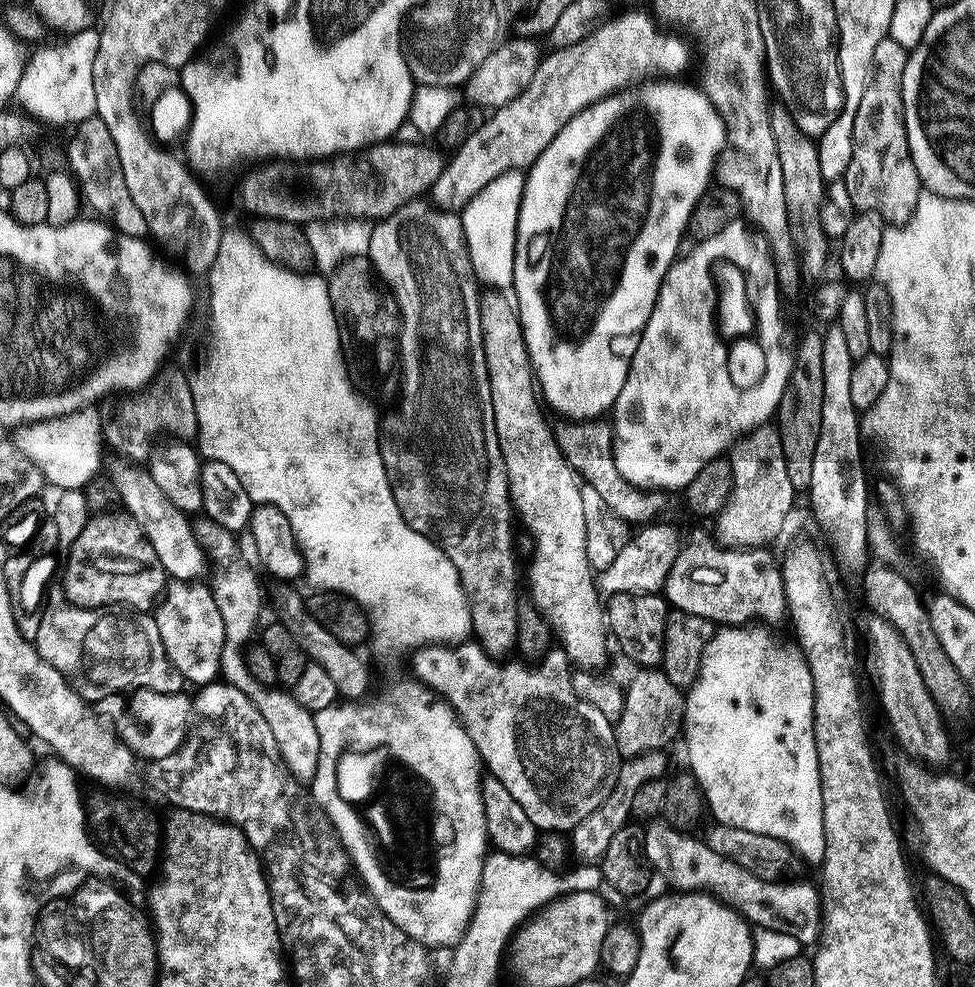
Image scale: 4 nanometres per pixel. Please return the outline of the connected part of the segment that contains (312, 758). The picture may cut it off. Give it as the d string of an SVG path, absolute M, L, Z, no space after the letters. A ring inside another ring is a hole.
M199 519L191 521L192 532L196 536L197 543L200 544L200 549L204 552L207 563L211 565L212 597L218 606L218 614L222 614L222 626L224 627L220 676L224 683L232 684L246 694L249 705L261 712L262 718L266 720L271 733L274 734L279 759L282 761L287 775L301 785L311 785L314 774L318 770L318 754L320 753L320 735L316 717L305 708L298 706L291 691L263 684L256 681L254 675L250 674L250 670L246 666L244 650L253 637L251 634L256 628L256 616L248 609L248 564L244 561L239 546L236 545L237 533L218 526L218 522L214 520Z

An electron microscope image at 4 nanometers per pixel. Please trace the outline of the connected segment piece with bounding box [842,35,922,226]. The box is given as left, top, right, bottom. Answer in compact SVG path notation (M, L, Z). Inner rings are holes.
M889 35L874 49L872 77L868 80L866 94L862 94L858 118L854 120L850 166L846 166L842 177L857 213L878 214L888 226L905 224L922 199L920 175L912 161L904 125L902 74L906 74L909 55L909 49L898 46Z

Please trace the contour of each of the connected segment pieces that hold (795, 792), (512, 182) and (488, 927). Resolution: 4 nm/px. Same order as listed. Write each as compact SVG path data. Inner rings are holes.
M724 626L713 631L712 641L706 646L704 657L700 663L700 672L687 693L684 701L684 722L682 737L688 743L688 764L700 788L704 791L706 808L709 813L717 816L721 825L729 828L748 830L753 837L769 836L787 844L789 848L800 852L808 860L823 861L824 858L824 815L822 814L822 786L820 785L820 771L818 770L818 750L812 729L812 679L810 670L804 663L803 656L793 652L792 668L796 673L792 677L784 676L780 680L780 672L776 667L780 660L788 660L792 652L784 644L779 644L764 628L748 628L752 626Z
M523 171L507 172L494 182L490 182L468 204L466 210L459 213L460 224L464 228L464 241L468 247L468 262L472 266L475 279L481 285L494 288L511 286L514 282L514 258L516 257L516 227L518 226L518 214L520 213L520 200L524 197L524 182L526 176Z
M493 851L485 857L476 908L467 931L453 949L452 960L460 960L462 954L464 962L478 962L486 958L486 961L492 962L490 966L499 971L502 966L502 952L504 950L505 953L509 940L522 921L553 899L571 892L599 891L600 884L603 885L604 882L603 869L594 862L581 863L578 865L580 867L573 867L559 874L542 867L538 860L528 856L522 857L522 864L516 866L508 866L508 862L498 862L498 858L506 857L504 852L498 851Z

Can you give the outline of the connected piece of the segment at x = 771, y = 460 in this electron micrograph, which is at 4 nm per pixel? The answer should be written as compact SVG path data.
M771 423L759 425L747 436L740 437L730 449L732 493L721 512L714 517L715 543L725 548L763 548L780 536L797 489L790 486L786 475L786 458L782 458L780 429Z

